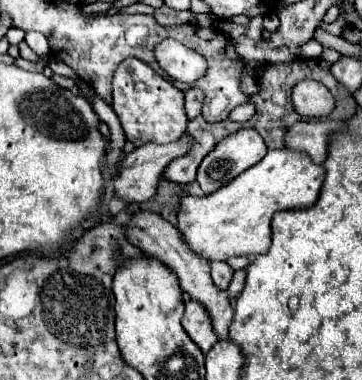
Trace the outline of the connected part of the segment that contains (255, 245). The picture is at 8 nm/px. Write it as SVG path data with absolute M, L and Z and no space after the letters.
M286 146L280 150L268 150L260 164L240 174L240 178L224 186L224 190L216 190L216 194L202 198L184 196L176 226L180 228L188 246L210 262L226 260L230 256L264 254L266 246L270 246L272 216L280 210L310 208L320 196L324 178L324 166L316 164L306 152Z

